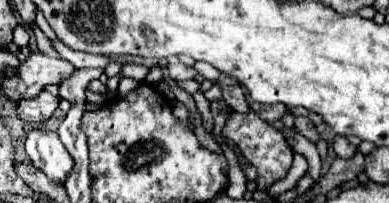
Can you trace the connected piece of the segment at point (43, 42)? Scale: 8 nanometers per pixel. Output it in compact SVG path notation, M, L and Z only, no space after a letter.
M36 23L32 25L32 31L34 31L34 35L36 35L36 41L38 41L38 49L40 49L40 51L44 51L44 53L48 53L48 55L58 55L58 53L54 51L50 39L44 35L44 31L42 31Z

